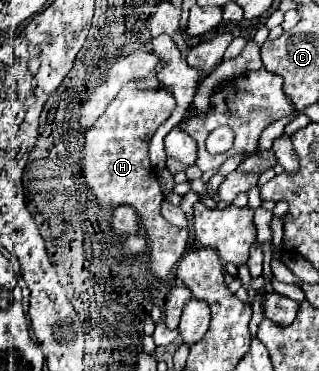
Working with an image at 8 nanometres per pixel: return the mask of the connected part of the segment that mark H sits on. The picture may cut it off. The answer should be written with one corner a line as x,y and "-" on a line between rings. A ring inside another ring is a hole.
126,84
126,88
122,88
118,96
108,104
106,112
85,132
82,146
86,162
86,184
94,188
94,196
98,200
96,206
100,204
104,212
110,212
118,204
128,204
138,212
142,230
150,246
150,254
142,258
142,264
148,264
152,276
160,280
170,274
176,258
184,254
188,230
172,226
160,214
164,196
160,194
156,174
152,174
146,138
150,132
156,132
156,128
172,114
174,104
176,100
164,88
160,88
158,92
138,92
132,84
-
142,108
150,108
150,114
142,114

